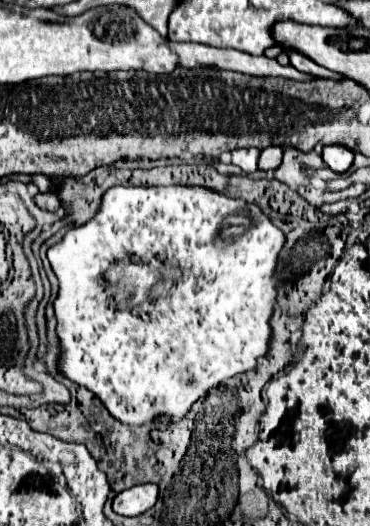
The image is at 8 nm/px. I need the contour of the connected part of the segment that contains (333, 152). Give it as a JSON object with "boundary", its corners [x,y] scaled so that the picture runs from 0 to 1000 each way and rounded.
{"boundary":[[[876,278],[870,281],[870,304],[876,304],[881,319],[892,319],[914,331],[930,331],[951,316],[957,289],[946,289],[941,281],[924,281],[924,278]]]}

